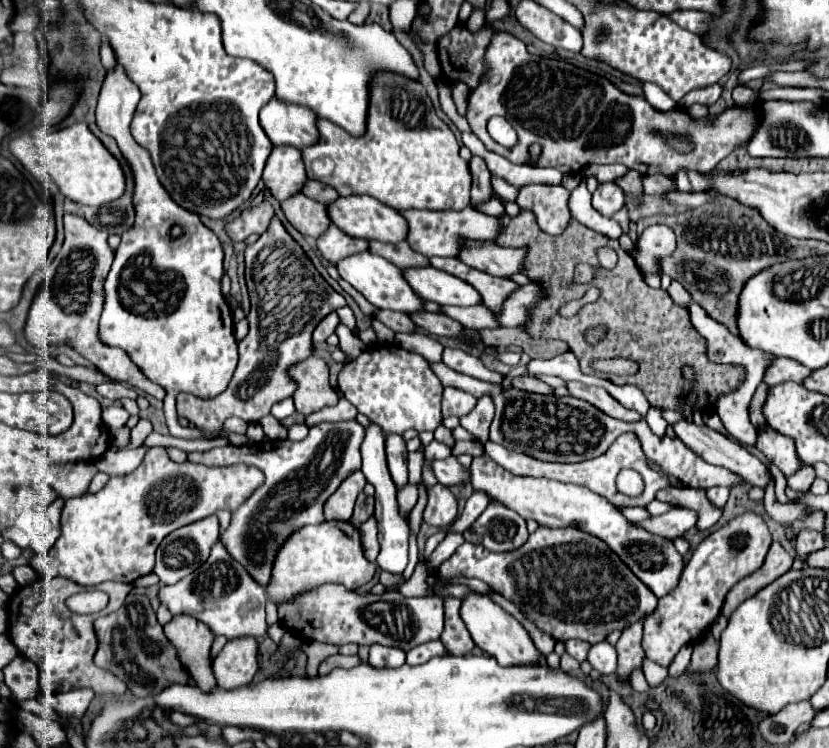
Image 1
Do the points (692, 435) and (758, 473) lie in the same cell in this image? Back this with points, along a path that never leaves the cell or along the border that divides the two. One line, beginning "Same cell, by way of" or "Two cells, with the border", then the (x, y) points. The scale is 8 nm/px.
Same cell, by way of (740, 468)

